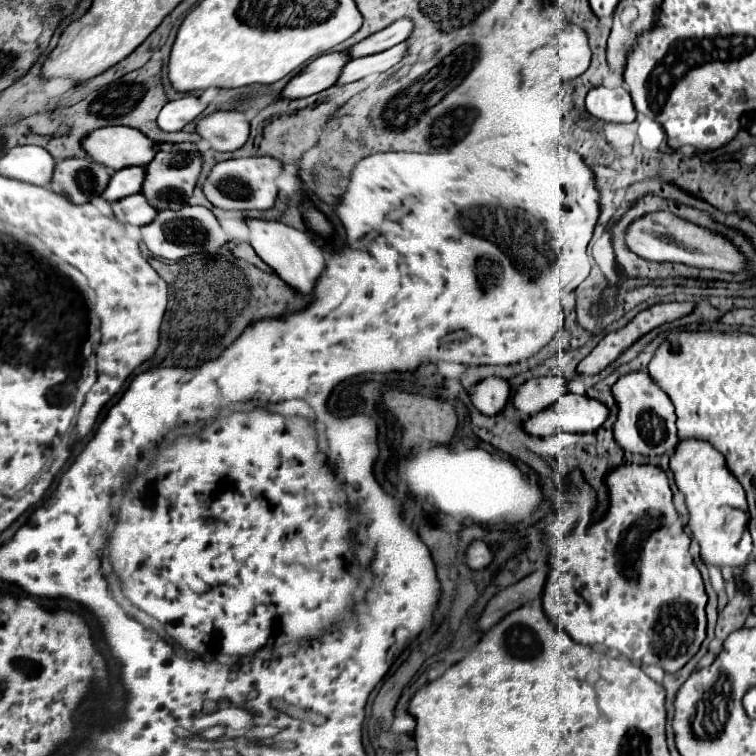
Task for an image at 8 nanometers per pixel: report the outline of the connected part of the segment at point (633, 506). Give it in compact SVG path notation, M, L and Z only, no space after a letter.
M617 467L607 477L607 485L611 493L607 517L585 533L567 535L553 551L551 575L543 591L543 609L577 643L603 645L635 663L659 665L665 673L677 673L699 651L707 627L707 595L689 555L691 539L673 509L667 475L659 467Z

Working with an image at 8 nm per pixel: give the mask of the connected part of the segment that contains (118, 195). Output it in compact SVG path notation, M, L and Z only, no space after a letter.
M125 167L125 169L119 169L111 177L111 181L109 181L107 189L101 193L101 197L105 201L113 203L115 199L123 199L123 197L139 193L141 183L143 183L143 175L145 175L143 167Z

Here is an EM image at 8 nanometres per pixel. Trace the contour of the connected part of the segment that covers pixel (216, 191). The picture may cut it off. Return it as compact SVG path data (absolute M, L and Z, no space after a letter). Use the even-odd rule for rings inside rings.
M247 157L247 159L227 159L217 163L203 183L205 197L219 209L225 211L251 211L251 209L271 209L277 197L275 179L281 173L281 163L273 157Z

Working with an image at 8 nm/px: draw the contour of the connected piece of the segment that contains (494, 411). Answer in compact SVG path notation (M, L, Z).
M489 377L489 379L479 381L473 387L471 401L483 415L493 417L493 415L499 415L505 409L509 395L511 395L511 389L509 389L509 383L505 379Z

